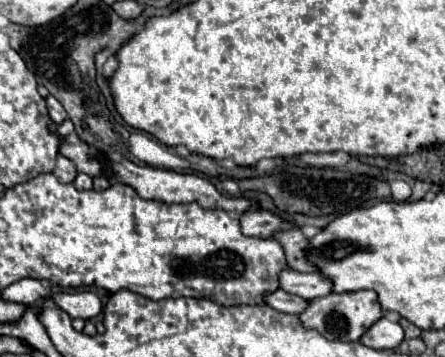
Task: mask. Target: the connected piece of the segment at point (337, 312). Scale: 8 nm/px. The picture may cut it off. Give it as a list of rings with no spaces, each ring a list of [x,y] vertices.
[[[354,291],[354,293],[330,293],[310,301],[310,309],[300,315],[302,325],[320,331],[330,341],[358,341],[366,329],[370,329],[378,319],[382,319],[382,307],[374,291]]]

